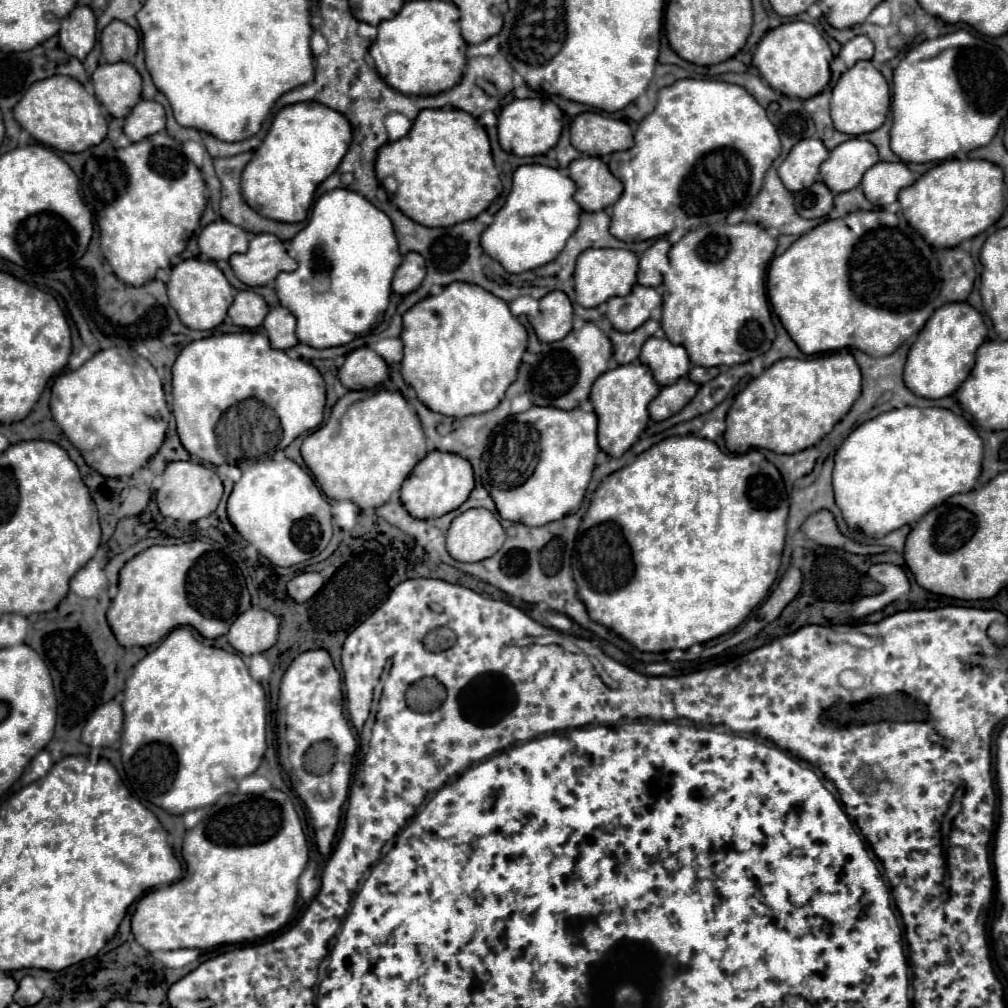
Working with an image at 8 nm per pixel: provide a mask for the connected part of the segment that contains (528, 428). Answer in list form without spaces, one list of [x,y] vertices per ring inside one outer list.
[[[532,406],[530,410],[506,418],[500,426],[496,426],[492,434],[492,442],[486,448],[482,460],[482,484],[490,492],[492,500],[496,502],[498,514],[504,520],[520,522],[526,526],[544,526],[546,522],[560,520],[568,514],[574,514],[584,498],[584,492],[590,484],[592,470],[596,464],[598,448],[598,420],[594,412],[584,412],[580,407],[574,410],[560,410],[560,408],[540,408]]]

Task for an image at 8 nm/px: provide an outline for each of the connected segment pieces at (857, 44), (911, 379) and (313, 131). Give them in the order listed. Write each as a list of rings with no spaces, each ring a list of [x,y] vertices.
[[[856,36],[850,42],[846,42],[838,54],[838,58],[850,68],[860,60],[872,60],[874,56],[874,44],[866,36]]]
[[[954,302],[938,308],[924,324],[916,342],[908,352],[904,366],[904,382],[916,394],[924,398],[944,398],[954,394],[962,380],[974,368],[974,352],[986,338],[986,324],[982,314],[966,302]]]
[[[318,102],[284,106],[260,148],[242,172],[242,196],[260,216],[278,222],[302,222],[314,200],[314,192],[342,162],[352,140],[350,122],[340,112]]]

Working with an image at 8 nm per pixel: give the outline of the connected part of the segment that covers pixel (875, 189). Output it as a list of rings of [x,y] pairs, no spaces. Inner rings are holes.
[[[878,162],[862,178],[862,190],[874,206],[888,206],[896,202],[902,188],[914,182],[912,172],[904,162]]]

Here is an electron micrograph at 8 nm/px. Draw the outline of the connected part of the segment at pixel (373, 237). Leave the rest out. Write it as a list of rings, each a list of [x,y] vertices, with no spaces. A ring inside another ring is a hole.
[[[336,188],[322,194],[312,208],[308,226],[290,242],[288,254],[298,262],[298,268],[294,272],[278,274],[274,288],[280,304],[296,316],[296,336],[302,344],[312,348],[344,346],[356,336],[370,332],[384,316],[392,294],[392,276],[402,260],[402,254],[398,252],[390,218],[358,192]]]

